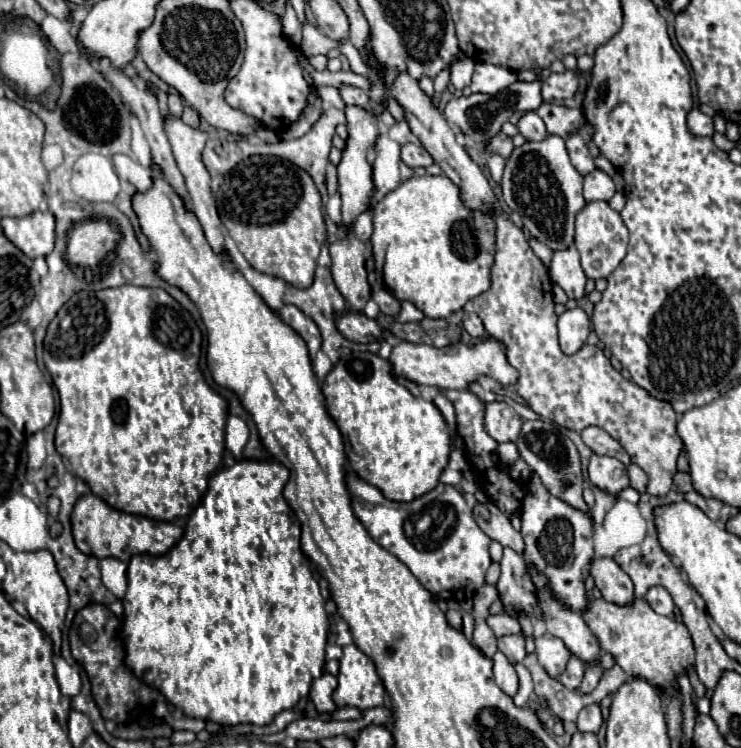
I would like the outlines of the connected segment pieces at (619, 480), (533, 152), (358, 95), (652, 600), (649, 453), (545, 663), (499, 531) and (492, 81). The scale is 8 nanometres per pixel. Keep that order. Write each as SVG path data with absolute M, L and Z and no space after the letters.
M591 454L587 470L589 470L589 480L609 494L617 494L629 486L627 474L615 474L615 472L625 472L625 466L611 456Z
M549 134L541 142L527 140L523 146L513 148L501 178L505 204L513 212L519 212L531 236L545 242L551 250L563 250L573 244L575 214L585 206L581 184L583 176L571 164L563 138L555 134Z
M343 86L341 90L341 98L347 106L351 104L367 104L367 92L361 88L351 88L351 86Z
M655 586L655 588L649 588L647 594L645 594L645 600L651 604L651 608L663 616L673 616L673 600L671 600L671 594L663 588L663 586Z
M501 212L495 220L497 220L497 252L495 264L491 268L491 288L473 300L473 310L483 320L487 334L505 346L509 364L517 368L519 372L519 380L515 384L517 392L527 400L531 410L563 428L581 432L587 426L599 426L607 430L627 450L631 462L641 466L649 476L647 492L653 496L665 496L671 490L673 476L677 474L677 458L683 452L683 440L675 430L677 424L675 410L665 400L655 400L655 396L651 396L647 390L639 388L631 380L625 380L621 372L611 366L603 350L599 350L597 346L583 346L573 356L567 356L559 348L557 314L549 270L545 262L533 254L529 242L525 240L523 230L513 224L507 212Z
M543 634L535 638L535 646L537 646L539 664L549 672L549 676L559 678L559 674L567 666L567 660L571 658L571 652L567 652L567 646L563 644L563 640Z
M477 504L473 508L473 516L475 522L479 524L479 528L491 538L501 542L503 546L513 548L515 552L523 552L523 536L511 526L509 518L495 506L495 504Z
M477 62L471 90L481 92L481 94L495 94L495 92L501 92L503 88L507 88L509 84L513 84L515 80L517 80L517 74L505 66Z

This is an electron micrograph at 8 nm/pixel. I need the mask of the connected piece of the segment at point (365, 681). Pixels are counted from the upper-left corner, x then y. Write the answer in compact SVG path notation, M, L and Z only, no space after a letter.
M349 644L343 648L339 664L339 686L333 692L337 706L355 706L359 710L383 706L385 688L373 660L365 652L355 644Z

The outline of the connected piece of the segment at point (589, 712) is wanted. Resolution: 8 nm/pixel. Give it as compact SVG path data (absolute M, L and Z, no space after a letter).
M591 704L587 708L583 708L577 716L577 728L579 732L599 732L601 728L601 708L597 704Z

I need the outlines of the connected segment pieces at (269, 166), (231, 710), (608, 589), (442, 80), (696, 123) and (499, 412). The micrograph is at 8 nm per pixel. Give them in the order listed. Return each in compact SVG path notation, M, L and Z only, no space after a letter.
M249 156L225 174L225 184L221 186L217 210L229 236L235 240L237 248L255 270L283 278L287 284L297 288L307 288L313 284L315 262L321 244L326 240L326 224L321 214L319 190L315 188L311 176L303 172L303 168L277 156Z
M239 460L231 468L225 468L217 472L209 480L209 490L201 502L201 506L189 516L183 538L171 548L171 552L165 552L163 556L151 556L151 554L137 554L131 558L127 568L127 594L123 598L125 608L125 620L123 620L123 640L127 648L127 666L133 670L133 674L157 688L165 694L165 698L181 708L191 718L203 718L213 720L217 724L257 724L265 726L273 722L273 718L293 708L299 700L309 696L311 682L317 680L323 674L325 664L325 642L329 634L329 616L325 606L325 600L321 596L319 582L315 578L315 570L311 560L301 550L301 524L293 510L289 508L287 500L283 498L283 486L289 480L289 470L277 462L263 462L263 460Z
M595 556L591 560L589 574L595 580L595 586L601 590L607 602L629 604L633 600L633 582L631 578L615 564L613 558Z
M443 68L443 72L439 72L439 76L435 76L435 96L433 96L433 102L435 102L435 104L439 102L441 92L449 86L449 76L451 76L449 70L451 70L451 68Z
M693 108L687 116L687 126L695 136L713 136L715 128L713 128L713 118L703 114L699 108Z
M491 402L485 406L485 430L497 442L515 442L521 428L519 414L505 402Z

